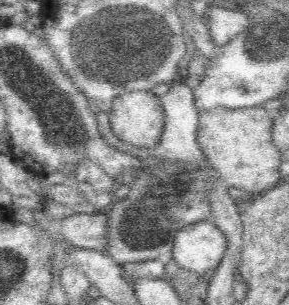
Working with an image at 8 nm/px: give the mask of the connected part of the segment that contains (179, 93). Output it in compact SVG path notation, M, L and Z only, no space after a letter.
M185 79L179 83L175 81L167 95L161 97L161 107L165 113L165 131L161 135L161 143L149 151L135 151L141 159L157 159L157 161L171 161L171 163L201 163L203 151L199 147L199 111L193 101L193 89L187 87Z

